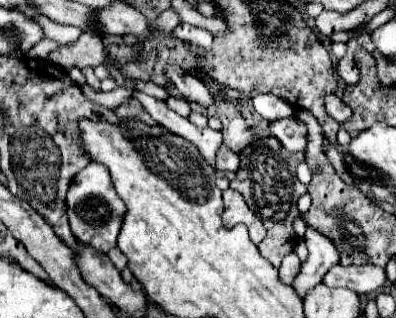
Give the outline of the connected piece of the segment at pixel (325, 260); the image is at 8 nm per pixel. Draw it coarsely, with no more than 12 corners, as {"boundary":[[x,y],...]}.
{"boundary":[[307,228],[309,256],[293,280],[299,298],[339,262],[333,242]]}

